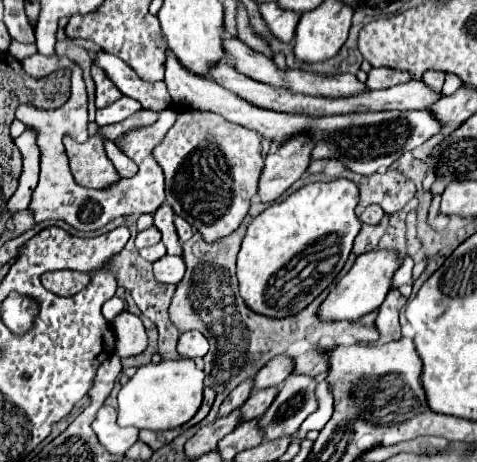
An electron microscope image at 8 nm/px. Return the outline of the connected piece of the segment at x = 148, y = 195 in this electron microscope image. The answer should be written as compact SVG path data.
M33 54L29 58L25 58L23 68L29 76L49 76L57 70L69 70L71 72L71 96L69 100L55 110L43 110L43 108L33 108L33 104L21 104L21 108L17 108L17 118L31 128L37 128L37 144L41 148L41 174L39 174L39 184L31 196L31 204L29 210L35 216L35 222L43 222L43 220L63 220L69 226L77 228L77 230L97 230L101 226L105 226L107 222L119 218L119 216L129 216L129 214L145 214L145 212L155 212L163 200L165 200L165 188L163 188L163 172L157 166L157 162L151 156L153 144L157 146L161 142L161 138L165 136L165 132L173 126L175 122L175 110L173 108L165 108L159 112L157 122L153 122L149 128L137 128L137 130L129 130L125 134L121 134L121 140L115 140L117 148L127 154L137 166L139 172L133 178L121 178L117 184L111 184L109 188L103 190L93 190L93 188L85 188L79 186L71 172L69 172L69 164L67 164L67 154L65 154L65 146L63 146L63 138L69 136L77 142L85 142L89 138L88 127L88 96L85 92L85 82L81 76L81 68L71 62L65 56L41 56L41 54Z

